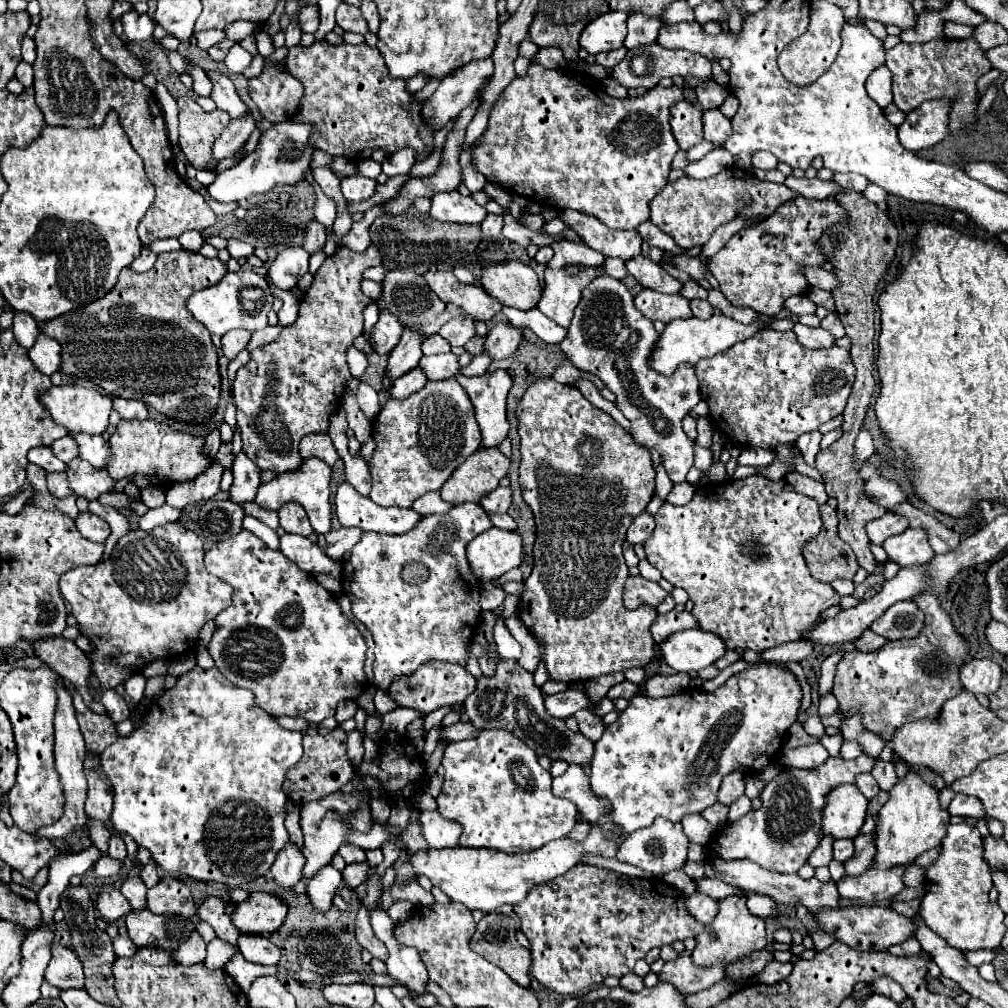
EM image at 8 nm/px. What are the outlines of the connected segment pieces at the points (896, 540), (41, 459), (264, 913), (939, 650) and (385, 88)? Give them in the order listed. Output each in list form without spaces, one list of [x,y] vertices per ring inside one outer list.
[[[908,528],[898,536],[890,536],[884,542],[884,550],[888,552],[888,558],[900,566],[924,564],[934,556],[928,534],[922,528]]]
[[[38,446],[38,448],[32,448],[28,452],[28,460],[32,464],[38,464],[42,466],[46,472],[66,472],[66,464],[62,460],[58,460],[52,452],[50,446]]]
[[[252,892],[248,900],[236,906],[232,924],[240,932],[272,934],[282,926],[288,914],[288,904],[272,892]]]
[[[920,594],[918,598],[914,598],[914,602],[926,612],[926,626],[916,638],[904,640],[904,644],[900,644],[900,640],[892,640],[884,644],[878,652],[866,652],[866,654],[860,650],[846,652],[846,656],[836,666],[832,692],[838,698],[840,708],[850,714],[860,712],[864,716],[862,722],[866,724],[866,728],[882,734],[884,740],[890,740],[890,736],[894,734],[894,728],[898,728],[898,724],[904,724],[906,720],[918,720],[922,716],[936,716],[944,700],[948,700],[950,696],[954,696],[954,692],[962,688],[958,680],[958,668],[970,650],[968,642],[954,630],[950,616],[940,608],[940,600],[936,596]]]
[[[326,40],[314,42],[312,46],[292,46],[286,58],[286,68],[298,78],[304,86],[302,104],[294,116],[298,122],[310,122],[314,128],[310,136],[310,144],[314,148],[322,148],[334,156],[346,156],[354,162],[370,158],[374,150],[384,150],[386,154],[394,154],[396,150],[410,148],[416,152],[418,160],[424,160],[432,154],[434,148],[434,126],[422,116],[422,104],[414,98],[412,92],[406,90],[406,80],[390,80],[386,72],[386,64],[378,48],[364,44],[352,46],[342,42],[340,46],[332,46]]]

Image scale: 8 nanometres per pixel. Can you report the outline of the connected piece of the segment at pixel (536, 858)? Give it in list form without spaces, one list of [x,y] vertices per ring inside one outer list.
[[[598,822],[590,824],[590,832],[582,842],[568,836],[552,840],[534,852],[506,854],[490,848],[442,848],[442,850],[422,850],[410,858],[414,872],[428,876],[434,886],[438,886],[452,902],[460,902],[470,910],[494,912],[502,904],[518,904],[524,900],[532,884],[542,884],[556,876],[566,874],[584,858],[584,854],[594,854],[600,858],[614,858],[622,840],[622,828],[614,826],[612,838],[608,838]]]

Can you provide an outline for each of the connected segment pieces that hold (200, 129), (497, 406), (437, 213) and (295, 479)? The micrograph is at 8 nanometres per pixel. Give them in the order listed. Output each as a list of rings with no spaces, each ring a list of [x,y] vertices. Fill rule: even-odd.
[[[192,98],[178,100],[180,104],[180,150],[198,170],[214,170],[218,160],[212,156],[212,146],[228,126],[228,112],[204,112]]]
[[[496,370],[494,374],[486,372],[484,376],[472,378],[458,376],[458,380],[470,394],[475,418],[482,430],[482,446],[498,446],[508,435],[506,401],[512,376],[506,370]]]
[[[438,192],[430,198],[430,216],[440,222],[456,224],[480,224],[488,212],[484,206],[478,206],[472,196],[462,196],[454,192]]]
[[[308,458],[308,460],[304,460],[302,468],[294,470],[294,472],[286,472],[282,476],[276,476],[268,484],[260,484],[258,494],[254,498],[254,502],[264,510],[278,510],[284,502],[290,502],[290,500],[300,502],[304,506],[316,534],[326,536],[332,530],[332,526],[330,526],[330,502],[328,502],[330,500],[330,466],[318,458]]]

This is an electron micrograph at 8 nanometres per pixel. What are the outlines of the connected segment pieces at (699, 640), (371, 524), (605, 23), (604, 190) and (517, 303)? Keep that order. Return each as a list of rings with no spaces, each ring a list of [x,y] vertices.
[[[694,628],[670,636],[660,650],[670,668],[678,672],[698,672],[726,654],[726,642],[714,632]]]
[[[348,482],[336,490],[336,516],[342,526],[358,526],[382,534],[406,534],[422,516],[412,508],[382,508],[368,496],[358,494]]]
[[[606,12],[606,16],[598,16],[598,20],[592,20],[584,28],[580,36],[580,46],[588,54],[608,52],[624,46],[626,20],[628,20],[626,12]]]
[[[530,64],[526,76],[514,78],[504,88],[502,96],[498,98],[498,104],[494,106],[494,112],[490,112],[490,128],[486,130],[486,136],[482,136],[482,140],[476,142],[476,148],[472,150],[472,162],[476,164],[476,170],[486,176],[488,182],[496,182],[506,190],[514,190],[520,196],[526,196],[530,200],[540,202],[542,206],[558,208],[558,210],[572,208],[572,210],[578,210],[578,212],[584,212],[584,214],[592,214],[596,218],[600,218],[610,228],[624,228],[624,230],[626,228],[636,228],[640,222],[648,220],[648,216],[650,216],[648,202],[668,182],[668,174],[672,170],[672,158],[678,152],[678,144],[676,144],[672,128],[670,128],[670,108],[674,104],[678,104],[680,100],[684,100],[684,96],[682,96],[682,88],[678,88],[678,86],[672,86],[672,88],[656,86],[656,88],[648,90],[642,96],[618,100],[618,98],[608,96],[606,90],[600,86],[600,82],[596,78],[584,74],[584,72],[578,72],[578,70],[572,70],[572,68],[568,68],[568,70],[548,70],[540,64]]]
[[[502,260],[482,268],[480,286],[504,306],[518,310],[536,308],[542,288],[536,272],[522,262]]]

